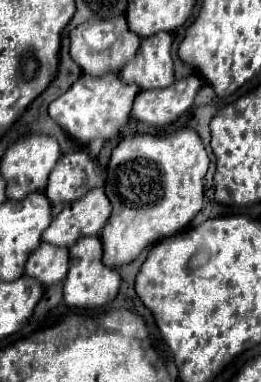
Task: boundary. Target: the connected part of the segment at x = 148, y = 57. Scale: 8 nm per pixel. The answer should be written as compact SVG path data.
M158 32L154 36L142 38L142 44L134 56L134 60L130 60L130 64L126 64L120 72L120 80L126 84L138 84L142 90L146 88L166 88L170 84L174 84L174 68L172 68L172 54L170 54L170 46L172 46L172 38L168 32Z

